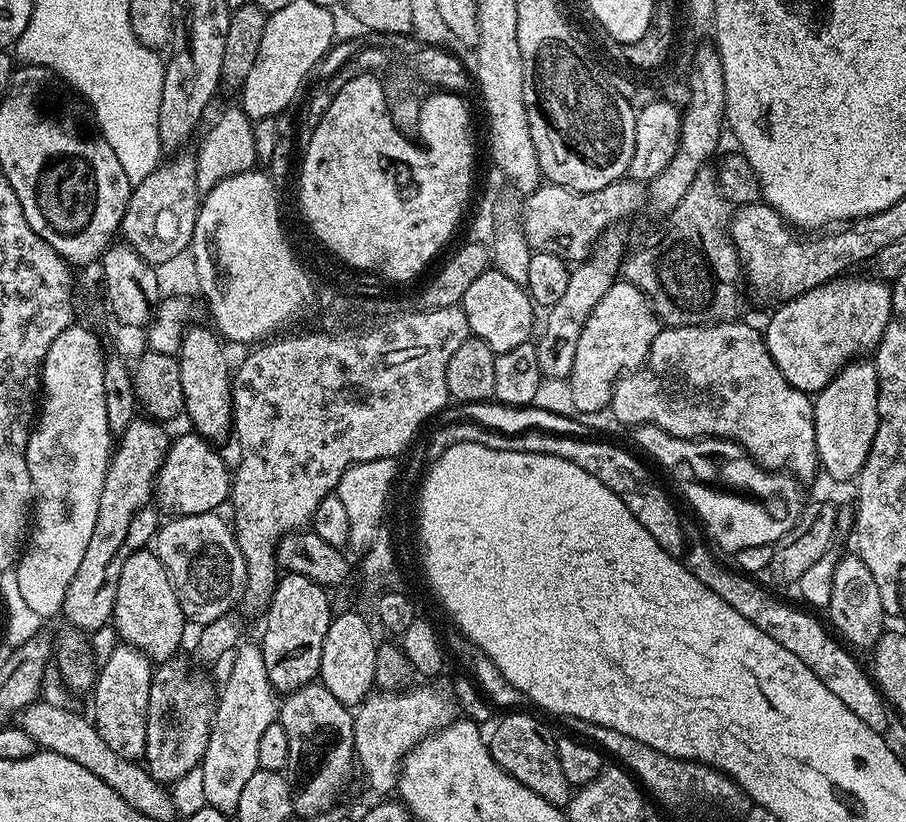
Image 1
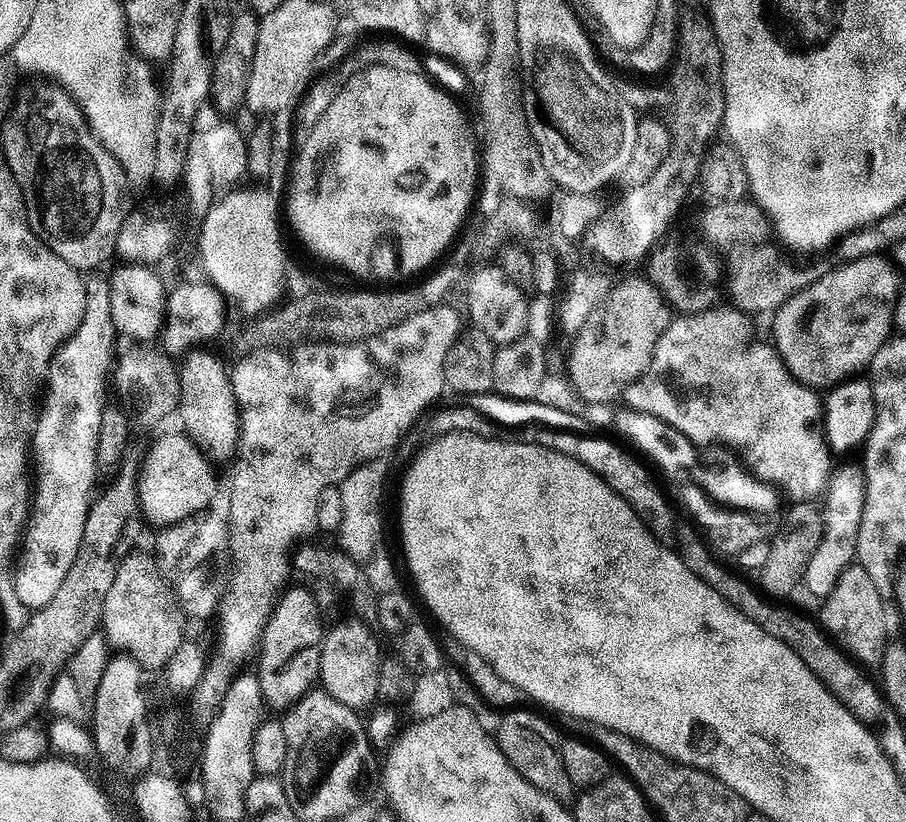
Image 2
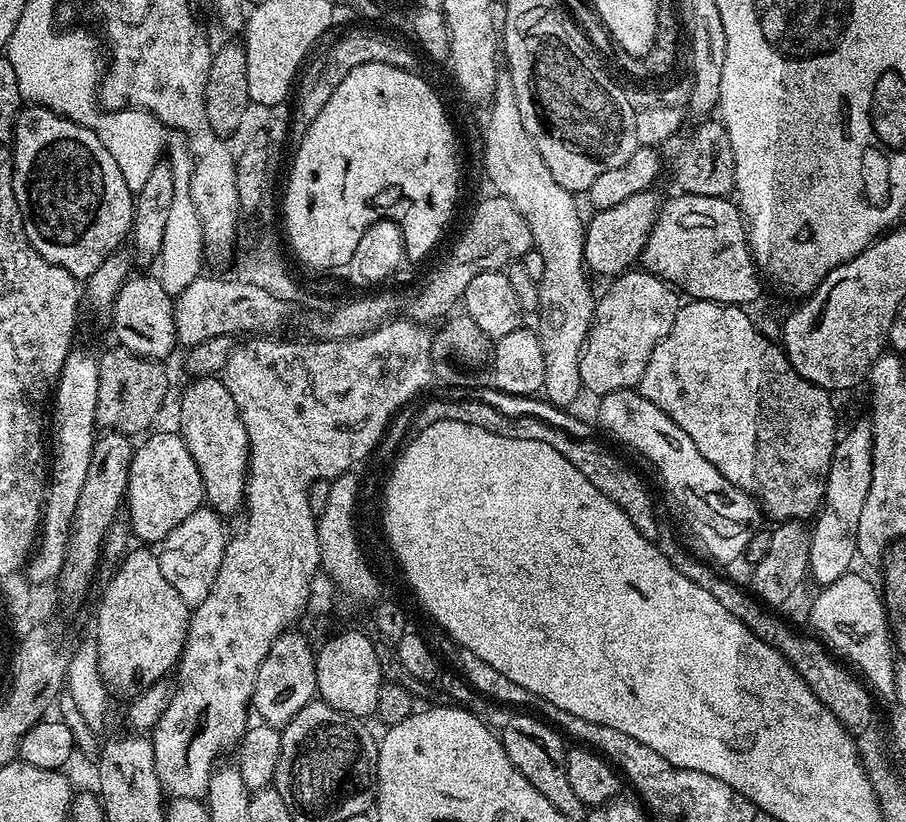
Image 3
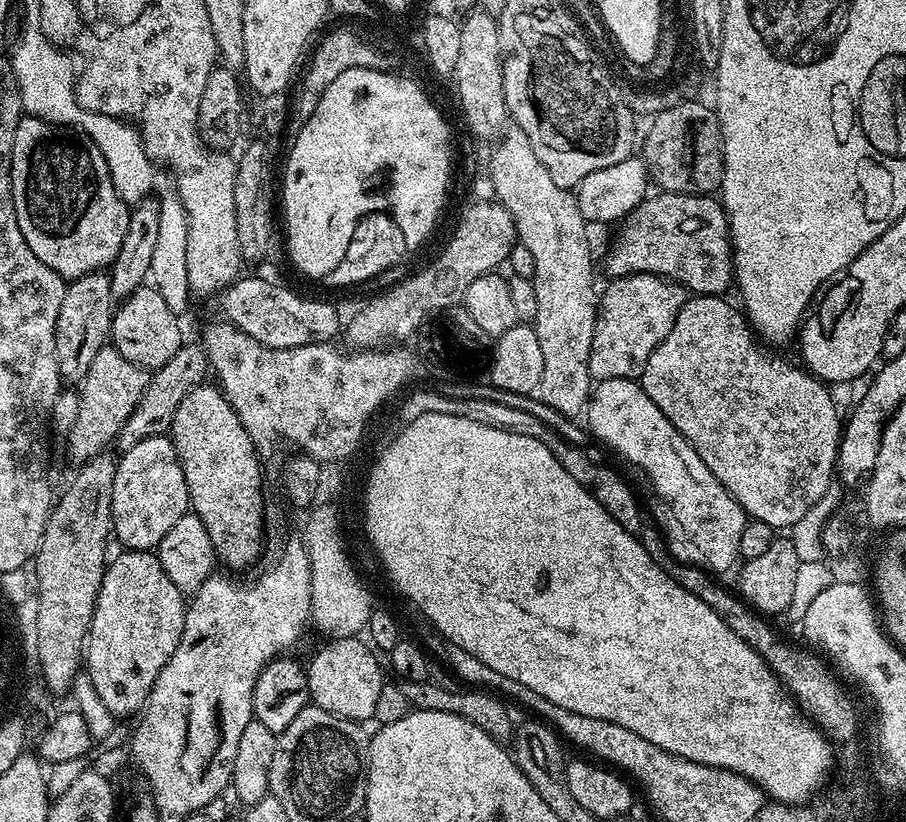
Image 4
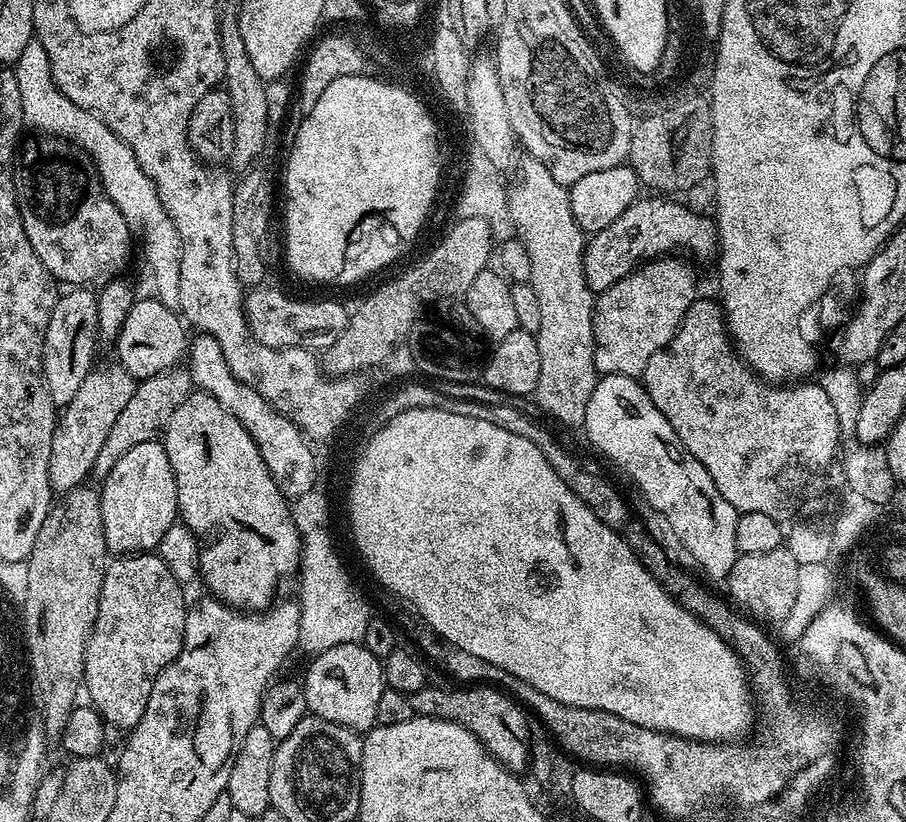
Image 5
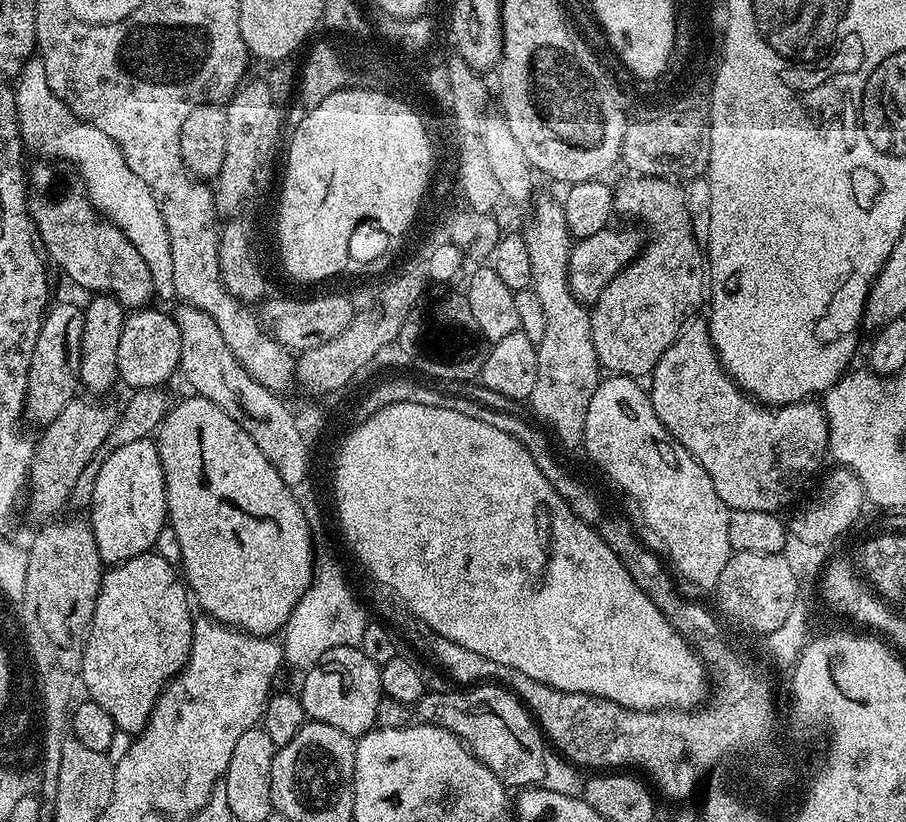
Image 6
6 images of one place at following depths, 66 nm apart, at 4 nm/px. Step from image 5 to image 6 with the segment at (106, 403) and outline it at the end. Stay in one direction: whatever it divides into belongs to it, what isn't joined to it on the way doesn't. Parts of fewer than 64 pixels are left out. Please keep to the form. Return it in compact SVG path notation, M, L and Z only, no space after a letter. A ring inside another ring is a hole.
M73 398L62 409L62 414L54 418L43 429L44 432L36 444L36 456L32 460L32 468L28 471L28 488L32 492L32 512L36 516L52 518L61 507L67 505L70 494L78 482L86 464L94 458L96 452L104 447L104 441L116 423L118 412L108 404L95 404L95 399Z

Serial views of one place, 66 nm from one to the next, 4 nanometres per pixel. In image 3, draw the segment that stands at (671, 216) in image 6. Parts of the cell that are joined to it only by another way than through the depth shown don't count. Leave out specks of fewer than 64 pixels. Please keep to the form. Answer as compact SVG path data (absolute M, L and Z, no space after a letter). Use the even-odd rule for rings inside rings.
M629 270L613 279L608 293L599 297L596 311L592 313L592 325L588 331L588 340L584 344L584 353L580 359L580 382L585 393L593 392L596 398L617 392L623 388L635 389L642 374L654 354L654 346L670 334L674 318L682 303L677 289L664 283L659 276L643 270Z

